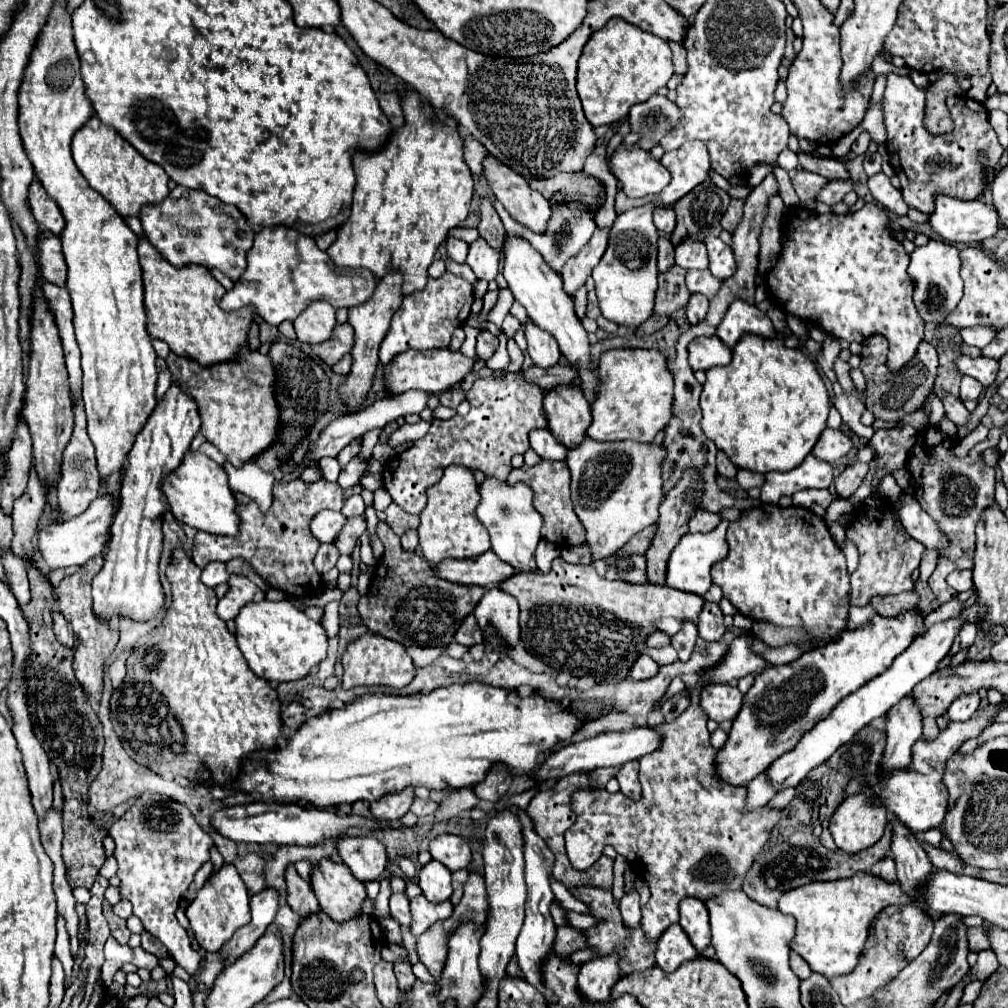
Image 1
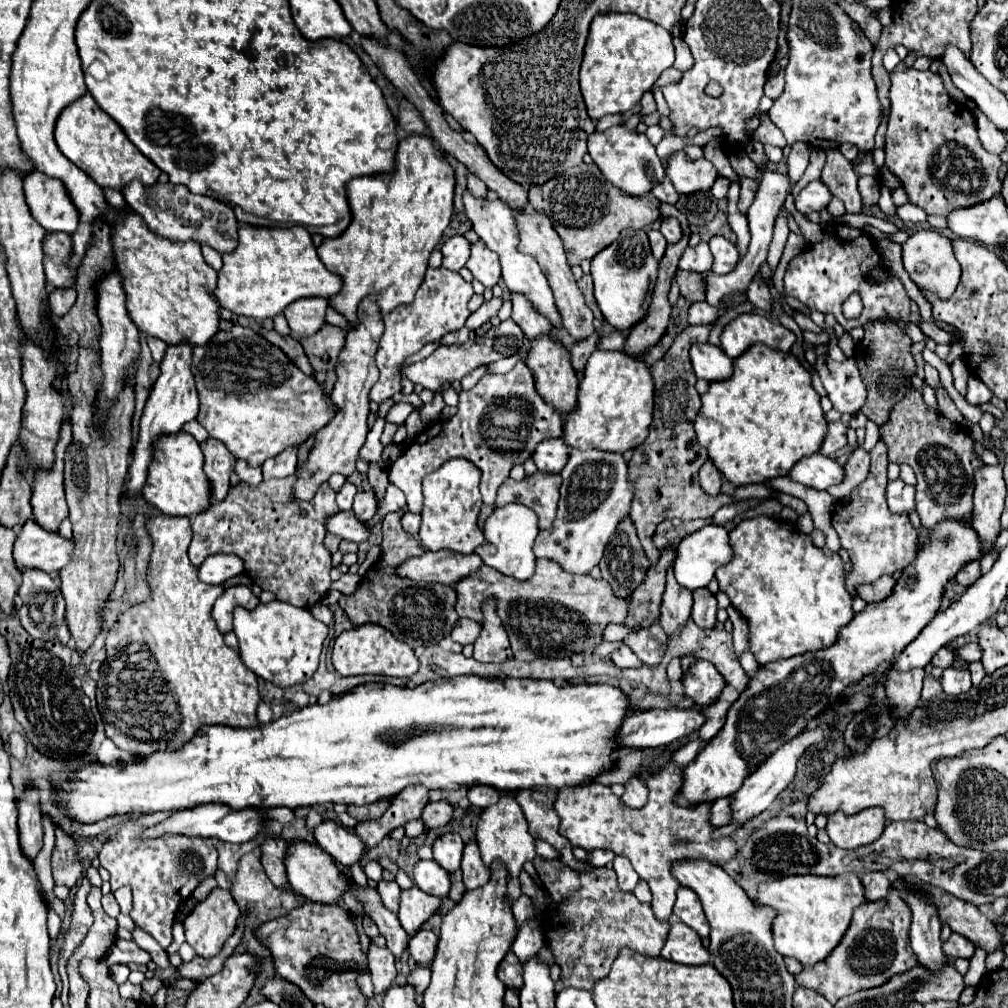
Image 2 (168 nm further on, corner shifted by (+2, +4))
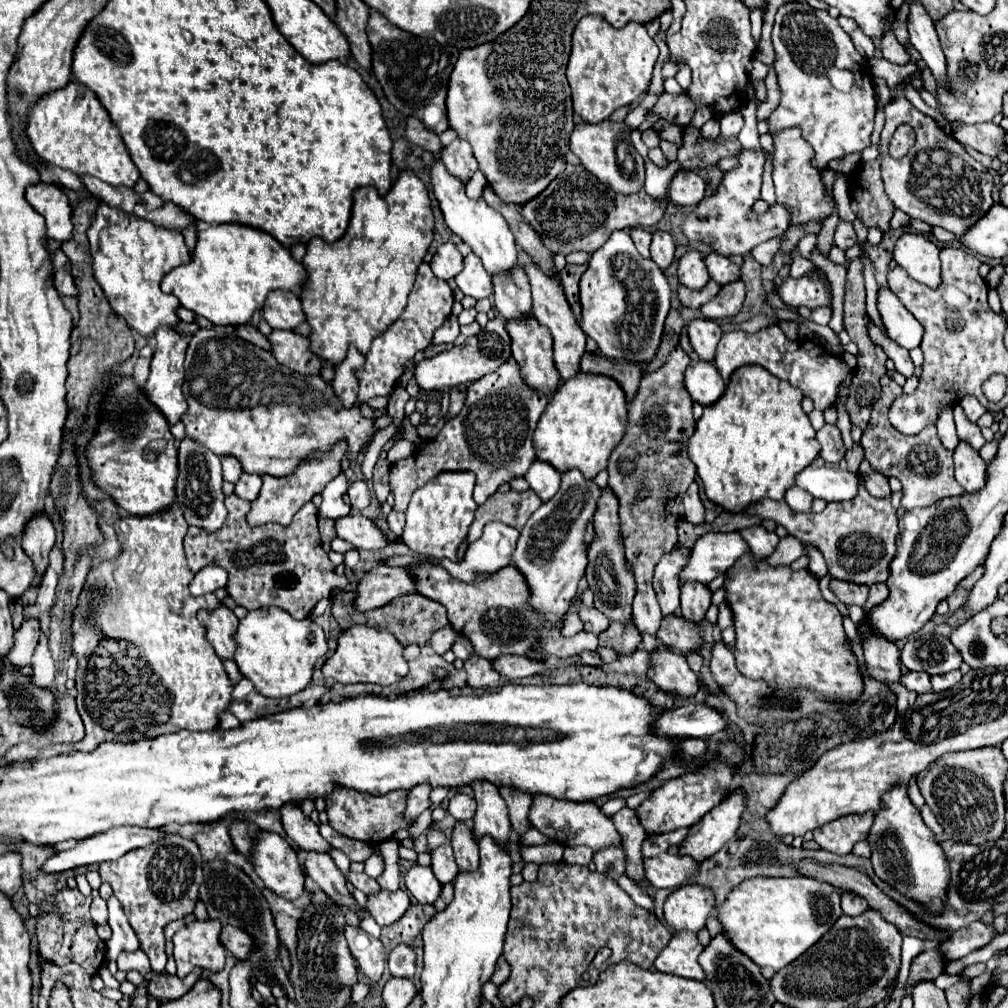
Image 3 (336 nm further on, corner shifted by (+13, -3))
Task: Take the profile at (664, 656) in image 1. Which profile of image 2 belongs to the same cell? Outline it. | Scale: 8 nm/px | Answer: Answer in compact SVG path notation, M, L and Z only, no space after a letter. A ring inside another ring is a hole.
M654 623L648 629L630 631L624 637L624 643L632 649L632 653L636 653L636 657L640 657L644 665L656 665L664 657L666 633L658 623Z

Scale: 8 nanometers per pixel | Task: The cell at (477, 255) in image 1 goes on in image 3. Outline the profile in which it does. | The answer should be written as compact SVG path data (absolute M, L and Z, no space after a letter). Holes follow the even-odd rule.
M471 252L469 256L465 256L463 260L463 270L455 276L457 286L461 288L461 292L465 296L471 296L475 300L481 298L489 298L493 288L491 288L491 278L485 272L481 260Z

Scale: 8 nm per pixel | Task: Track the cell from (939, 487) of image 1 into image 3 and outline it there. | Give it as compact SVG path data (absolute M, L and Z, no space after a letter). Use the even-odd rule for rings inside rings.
M895 382L883 388L881 398L873 406L871 420L867 430L863 432L861 446L865 450L865 458L873 466L875 472L881 472L885 476L895 476L903 484L903 500L901 506L909 512L913 508L927 508L939 502L941 498L951 498L951 496L961 496L963 488L957 484L953 476L953 450L947 450L939 436L935 424L925 426L919 434L907 436L901 434L897 428L891 426L889 422L889 410L895 398L903 394L903 388Z

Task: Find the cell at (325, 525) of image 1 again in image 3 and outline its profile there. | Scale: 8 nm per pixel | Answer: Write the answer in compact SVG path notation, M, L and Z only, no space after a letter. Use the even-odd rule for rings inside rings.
M347 514L337 518L335 532L337 538L353 544L355 548L365 548L365 550L379 550L389 542L389 536L361 514Z

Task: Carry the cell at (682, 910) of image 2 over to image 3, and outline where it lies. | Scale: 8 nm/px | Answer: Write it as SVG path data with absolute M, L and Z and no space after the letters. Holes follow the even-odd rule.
M697 884L681 886L673 890L665 900L665 922L675 930L687 932L701 932L705 922L713 910L713 896L705 892L705 888Z

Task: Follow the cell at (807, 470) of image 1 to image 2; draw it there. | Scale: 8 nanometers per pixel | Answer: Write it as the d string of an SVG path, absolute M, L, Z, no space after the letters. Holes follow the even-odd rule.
M816 453L804 457L798 465L794 465L788 477L814 489L828 489L844 479L844 467L836 463L832 457Z

